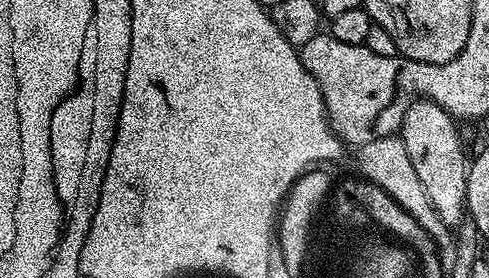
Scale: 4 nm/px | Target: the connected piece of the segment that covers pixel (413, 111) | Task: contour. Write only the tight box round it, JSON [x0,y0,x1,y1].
[398,101,469,229]

